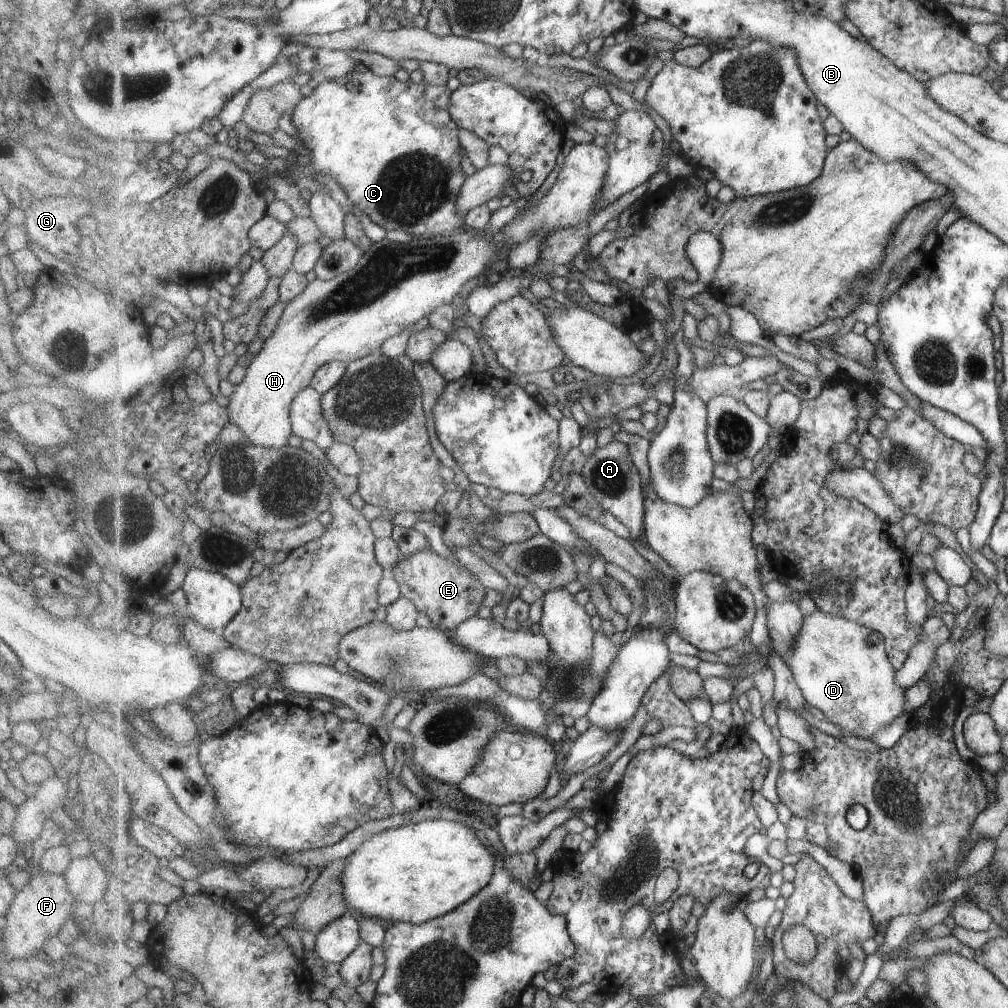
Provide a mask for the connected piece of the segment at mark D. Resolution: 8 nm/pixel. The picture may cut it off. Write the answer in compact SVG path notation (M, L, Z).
M816 608L810 616L804 618L800 635L796 636L792 649L783 661L789 667L807 704L822 711L833 724L838 724L843 730L861 739L868 739L906 712L906 690L898 684L897 670L888 656L886 637L845 616Z

